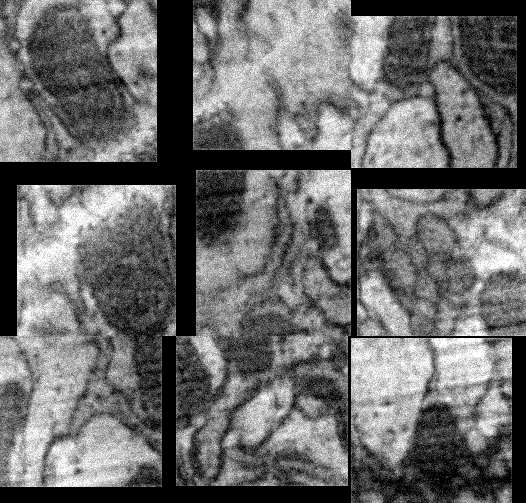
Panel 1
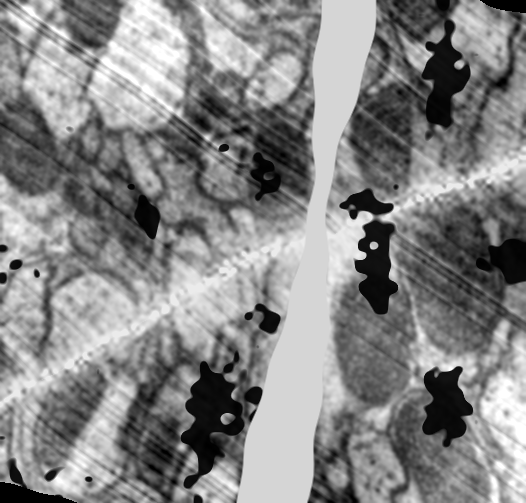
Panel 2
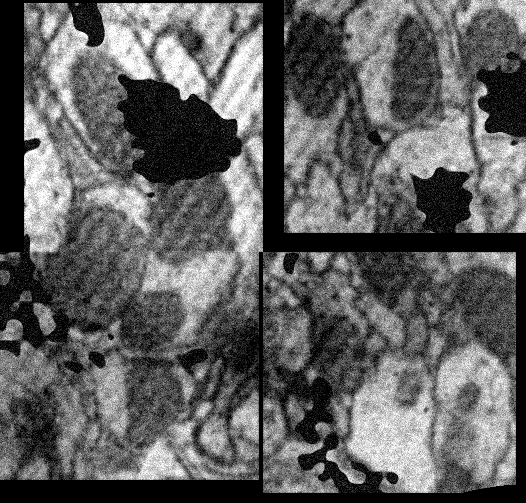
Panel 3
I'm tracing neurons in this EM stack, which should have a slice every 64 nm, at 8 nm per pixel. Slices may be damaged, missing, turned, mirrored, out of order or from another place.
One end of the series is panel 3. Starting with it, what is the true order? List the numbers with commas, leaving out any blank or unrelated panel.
3, 2, 1

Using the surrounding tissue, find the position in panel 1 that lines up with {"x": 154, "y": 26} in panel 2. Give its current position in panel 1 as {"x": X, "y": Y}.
{"x": 379, "y": 438}

